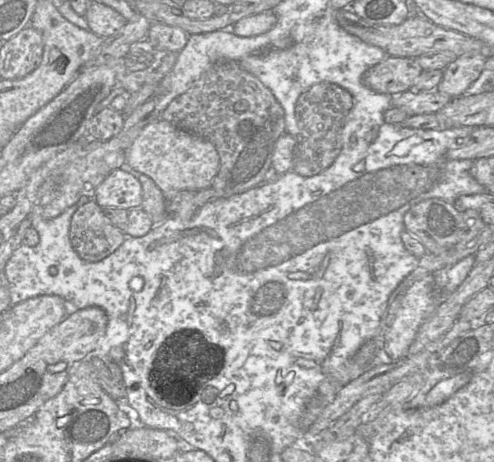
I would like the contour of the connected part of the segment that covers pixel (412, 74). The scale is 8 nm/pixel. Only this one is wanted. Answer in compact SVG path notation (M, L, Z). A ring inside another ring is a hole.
M388 55L385 60L369 68L362 75L362 81L378 93L393 95L412 90L422 71L415 58Z

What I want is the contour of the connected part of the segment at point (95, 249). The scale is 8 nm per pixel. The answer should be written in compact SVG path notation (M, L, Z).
M92 199L73 214L69 237L75 252L83 260L97 262L118 249L126 235L110 222Z

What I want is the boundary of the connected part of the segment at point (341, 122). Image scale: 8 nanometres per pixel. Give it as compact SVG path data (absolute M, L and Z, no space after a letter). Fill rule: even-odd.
M322 82L302 93L295 105L299 132L294 147L292 169L295 173L311 177L330 167L342 148L342 131L353 107L352 95L340 86Z

